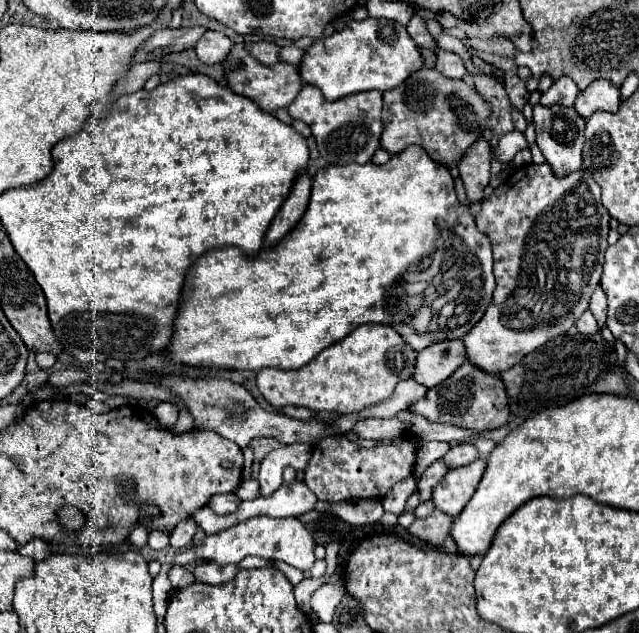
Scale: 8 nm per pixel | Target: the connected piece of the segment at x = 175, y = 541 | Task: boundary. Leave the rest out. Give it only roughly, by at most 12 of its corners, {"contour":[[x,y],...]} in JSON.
{"contour":[[180,521],[170,535],[172,547],[188,547],[196,523]]}

